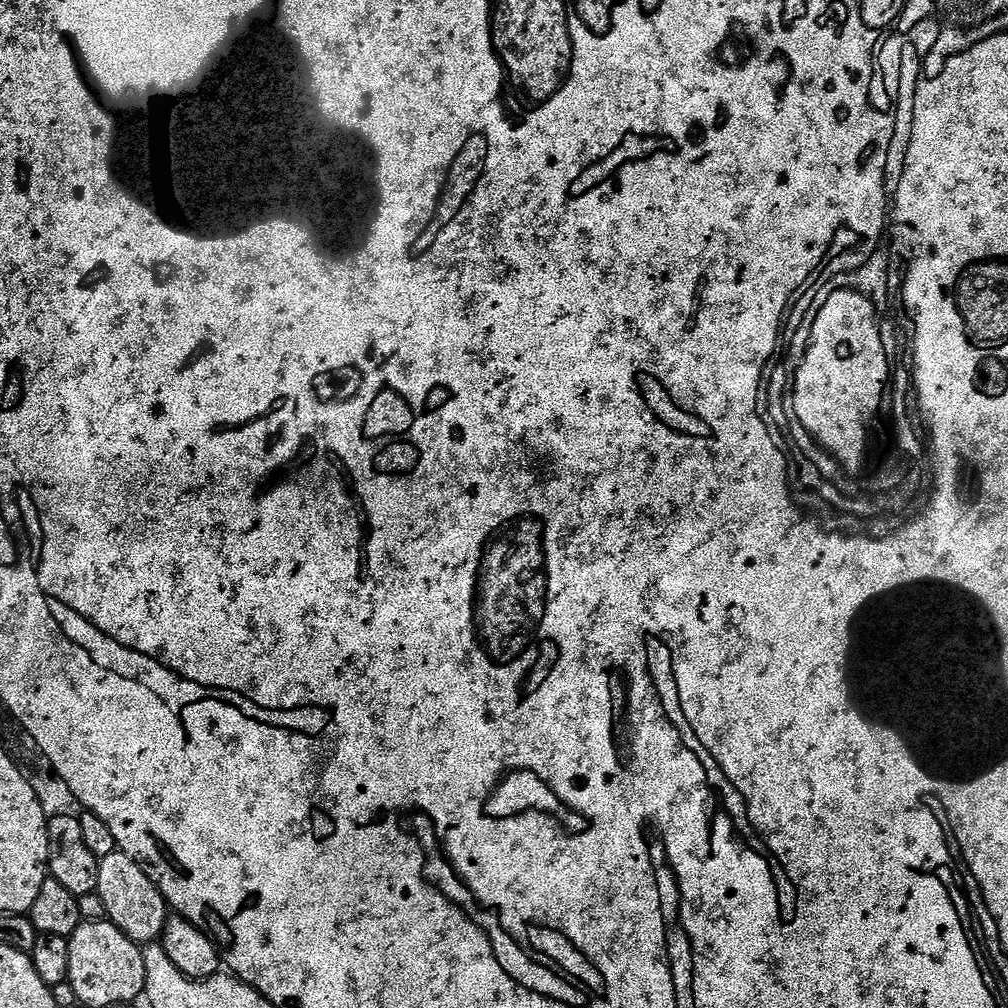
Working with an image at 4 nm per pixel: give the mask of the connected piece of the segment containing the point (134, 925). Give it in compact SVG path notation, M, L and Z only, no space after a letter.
M118 850L114 854L106 854L106 858L99 861L95 892L102 898L106 919L118 926L118 930L122 930L122 934L126 934L126 938L130 938L135 944L143 946L157 943L170 914L168 903L162 898L158 886L150 882L142 866L125 852Z

